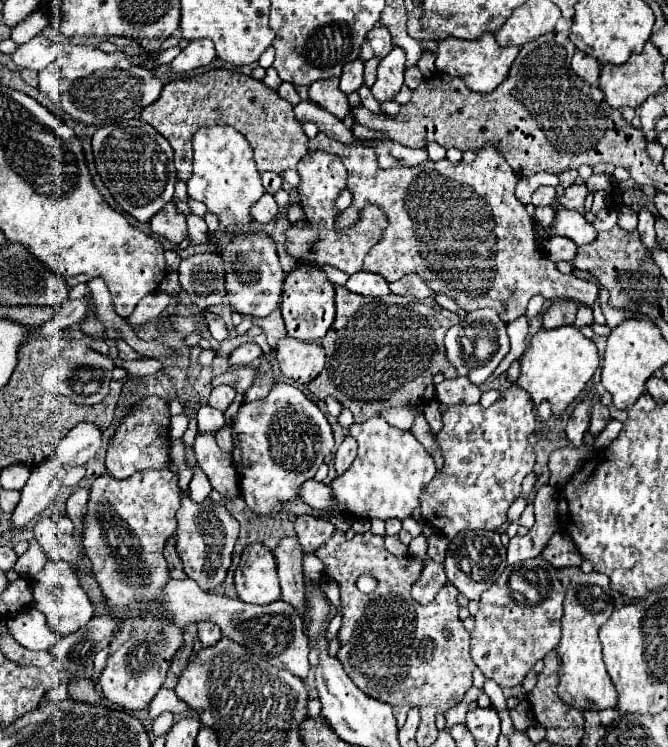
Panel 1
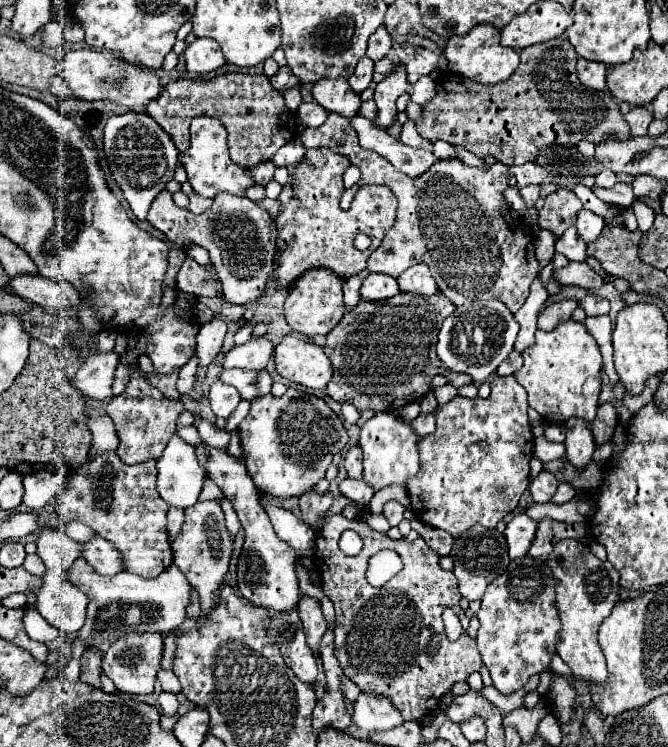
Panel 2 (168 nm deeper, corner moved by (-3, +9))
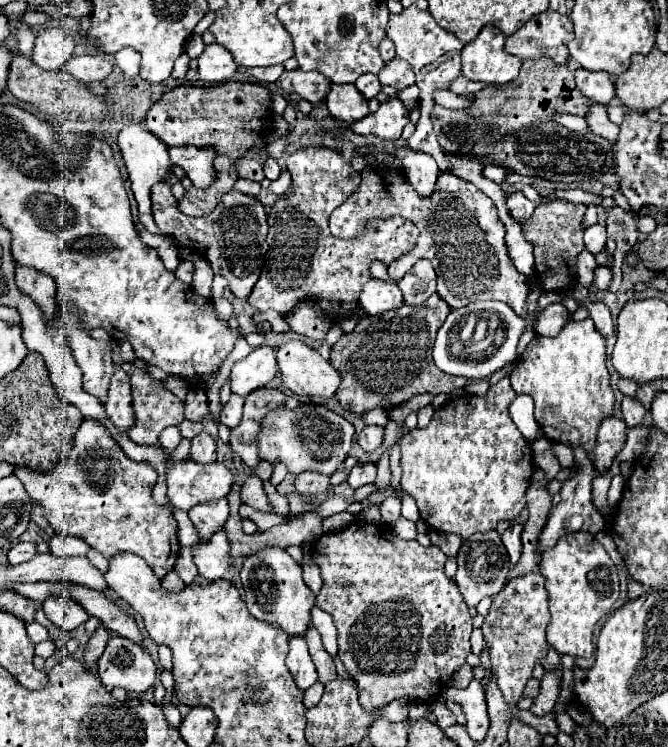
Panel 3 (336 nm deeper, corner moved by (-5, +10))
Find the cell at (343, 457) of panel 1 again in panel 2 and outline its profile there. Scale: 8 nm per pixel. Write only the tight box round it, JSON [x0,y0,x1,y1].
[343,445,363,479]

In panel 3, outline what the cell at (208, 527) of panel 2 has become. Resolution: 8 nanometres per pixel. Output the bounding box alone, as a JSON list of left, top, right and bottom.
[189,498,229,538]

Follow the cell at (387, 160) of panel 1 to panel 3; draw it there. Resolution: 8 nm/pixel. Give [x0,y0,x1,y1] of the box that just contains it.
[395,148,441,196]

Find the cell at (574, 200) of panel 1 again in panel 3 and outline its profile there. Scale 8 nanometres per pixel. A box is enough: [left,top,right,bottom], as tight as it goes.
[521,200,585,292]

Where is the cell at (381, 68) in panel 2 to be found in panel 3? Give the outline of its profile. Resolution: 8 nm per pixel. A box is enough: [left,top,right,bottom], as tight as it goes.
[379,58,415,90]

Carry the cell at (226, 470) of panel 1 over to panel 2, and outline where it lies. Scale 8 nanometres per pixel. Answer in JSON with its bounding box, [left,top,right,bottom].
[207,449,299,611]

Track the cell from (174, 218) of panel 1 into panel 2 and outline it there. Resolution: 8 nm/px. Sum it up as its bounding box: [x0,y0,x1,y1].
[147,189,277,305]

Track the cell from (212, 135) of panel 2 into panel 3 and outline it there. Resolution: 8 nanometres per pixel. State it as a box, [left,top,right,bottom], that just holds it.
[167,146,215,188]

